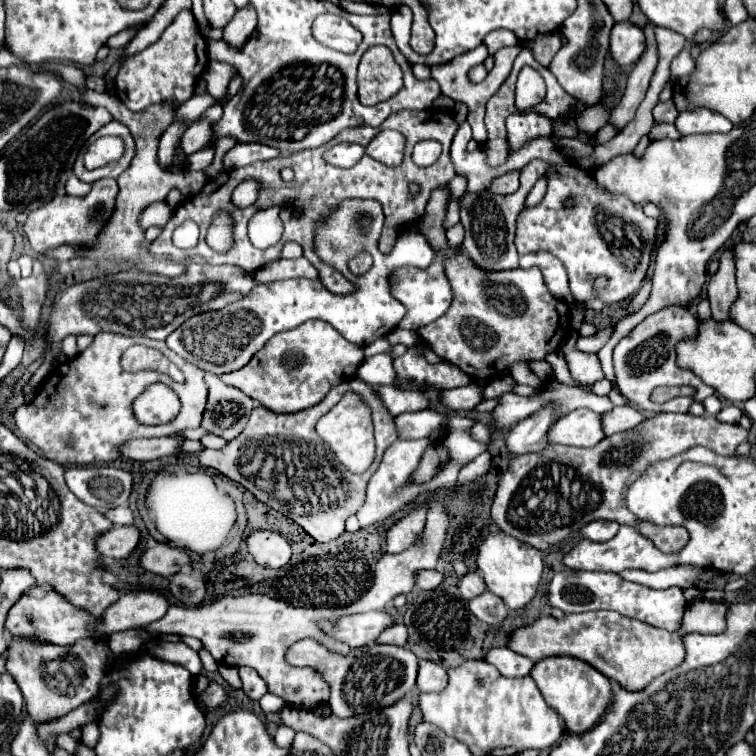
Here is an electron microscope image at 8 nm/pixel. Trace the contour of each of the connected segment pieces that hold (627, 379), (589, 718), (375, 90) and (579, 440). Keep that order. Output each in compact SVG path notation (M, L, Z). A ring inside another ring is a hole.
M666 306L660 312L642 320L626 338L618 342L614 348L614 368L618 390L640 410L646 412L688 412L692 402L704 402L714 394L714 388L704 384L692 370L680 368L676 364L676 344L684 338L696 338L698 318L680 306ZM656 386L692 386L696 390L694 396L678 396L666 404L652 404L650 392Z
M556 656L556 658L540 660L530 676L536 680L548 706L562 716L566 728L572 734L582 734L590 730L596 722L600 722L600 718L610 706L610 700L612 700L610 680L602 676L598 670L594 670L592 666L588 666L586 662L580 662L576 658Z
M372 46L362 56L358 68L358 98L365 106L388 100L402 88L402 72L390 48Z
M580 408L562 416L548 430L550 444L584 446L584 448L598 444L604 436L606 434L602 430L602 416L588 408Z

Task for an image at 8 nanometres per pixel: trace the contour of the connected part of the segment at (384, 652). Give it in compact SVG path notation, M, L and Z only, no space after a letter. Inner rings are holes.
M312 638L300 640L288 648L286 660L292 666L308 666L316 670L330 686L330 706L332 714L338 718L348 718L356 714L366 714L370 710L380 710L398 702L406 696L414 684L418 674L418 658L414 652L402 646L390 644L372 644L364 648L354 648L348 654L338 654Z

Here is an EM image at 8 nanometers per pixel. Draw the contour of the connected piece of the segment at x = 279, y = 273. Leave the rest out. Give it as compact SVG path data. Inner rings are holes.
M302 256L296 260L276 260L256 270L256 280L262 284L288 278L316 278L318 270Z

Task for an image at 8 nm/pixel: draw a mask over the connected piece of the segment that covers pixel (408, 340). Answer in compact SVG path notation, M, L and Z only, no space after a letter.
M395 328L387 335L387 340L390 345L405 344L407 347L416 345L419 342L419 334L417 331L408 331L403 329Z

